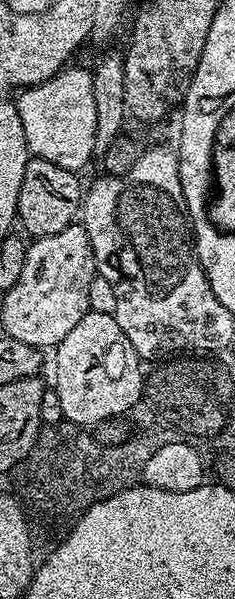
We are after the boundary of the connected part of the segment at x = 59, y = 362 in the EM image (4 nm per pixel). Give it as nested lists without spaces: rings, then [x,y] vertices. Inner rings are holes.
[[[88,310],[81,324],[54,347],[53,354],[54,389],[67,414],[76,421],[95,421],[135,401],[139,393],[137,352],[133,344],[129,344],[125,332],[121,332],[121,324],[117,324],[114,314]]]

